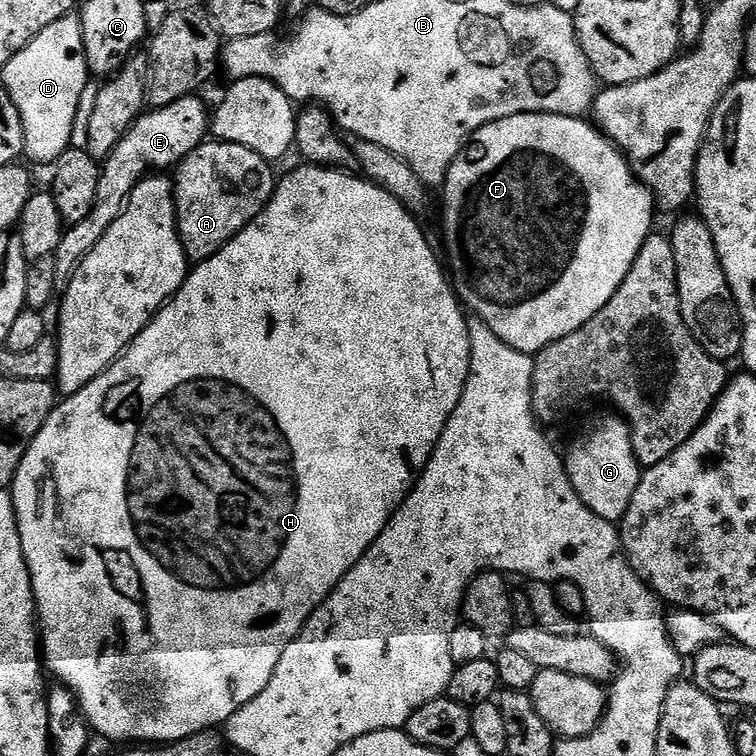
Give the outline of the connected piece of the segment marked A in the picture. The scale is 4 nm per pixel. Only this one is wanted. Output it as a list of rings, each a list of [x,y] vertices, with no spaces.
[[[223,142],[202,143],[179,164],[174,172],[176,231],[189,261],[210,259],[267,208],[278,183],[277,177],[272,177],[272,168],[254,150]]]

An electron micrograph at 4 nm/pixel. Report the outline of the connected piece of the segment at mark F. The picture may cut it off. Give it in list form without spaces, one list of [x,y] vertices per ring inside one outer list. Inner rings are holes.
[[[523,112],[514,114],[510,118],[502,118],[498,122],[490,122],[482,126],[470,137],[461,148],[454,162],[448,167],[444,175],[442,193],[444,192],[444,244],[448,247],[446,264],[450,269],[450,283],[463,307],[475,319],[481,320],[502,342],[506,342],[514,350],[535,354],[546,346],[558,342],[558,338],[566,338],[574,334],[622,286],[638,250],[653,235],[652,212],[654,201],[651,192],[632,175],[627,160],[624,159],[619,148],[587,119],[579,116],[555,116],[545,112]]]

